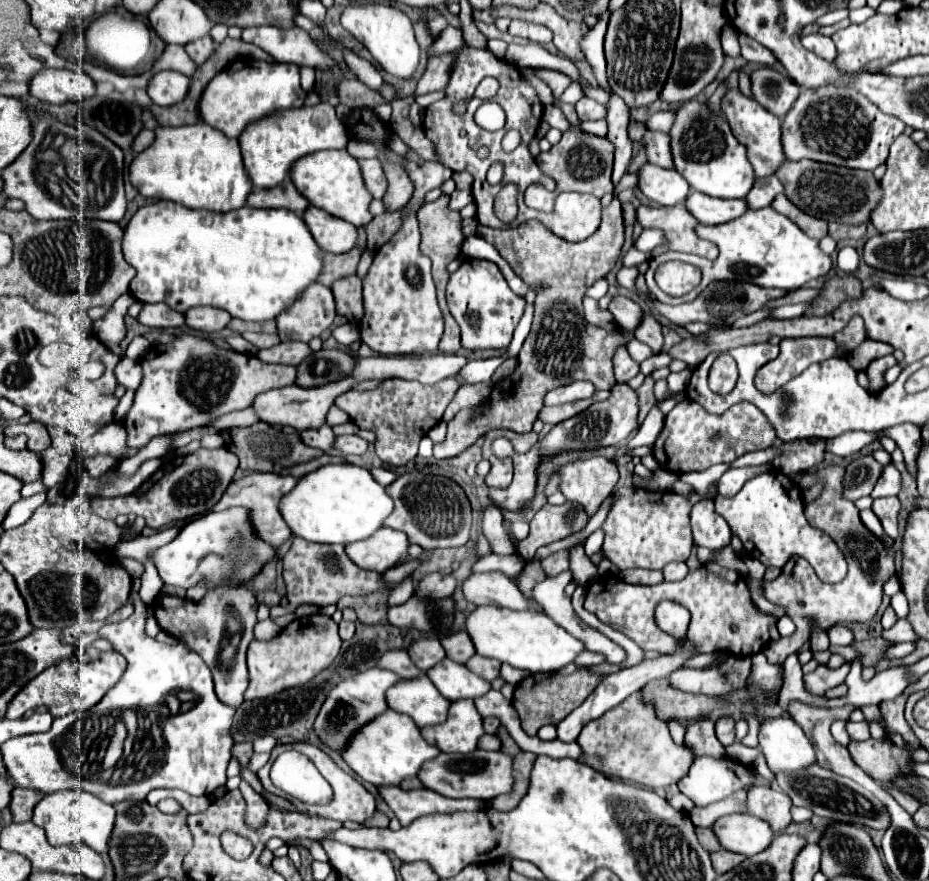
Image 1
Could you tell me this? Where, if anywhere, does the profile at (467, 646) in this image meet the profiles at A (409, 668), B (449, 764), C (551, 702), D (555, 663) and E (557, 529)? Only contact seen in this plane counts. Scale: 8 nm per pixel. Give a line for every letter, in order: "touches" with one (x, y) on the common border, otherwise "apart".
A: apart
B: apart
C: apart
D: touches (470, 639)
E: apart

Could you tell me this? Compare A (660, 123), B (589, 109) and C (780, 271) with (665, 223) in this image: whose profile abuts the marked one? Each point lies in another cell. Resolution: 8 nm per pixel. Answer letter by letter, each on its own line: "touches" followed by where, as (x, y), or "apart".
A: apart
B: apart
C: touches (695, 254)

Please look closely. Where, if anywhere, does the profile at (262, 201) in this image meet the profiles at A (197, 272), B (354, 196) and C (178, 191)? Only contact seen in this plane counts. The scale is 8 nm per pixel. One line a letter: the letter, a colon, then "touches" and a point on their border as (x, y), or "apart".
A: touches (274, 208)
B: touches (299, 191)
C: touches (246, 196)

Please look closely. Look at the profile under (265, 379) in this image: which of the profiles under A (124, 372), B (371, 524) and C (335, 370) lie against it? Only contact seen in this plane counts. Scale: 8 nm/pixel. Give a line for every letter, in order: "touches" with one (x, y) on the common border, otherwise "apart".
A: touches (141, 376)
B: apart
C: touches (296, 375)

